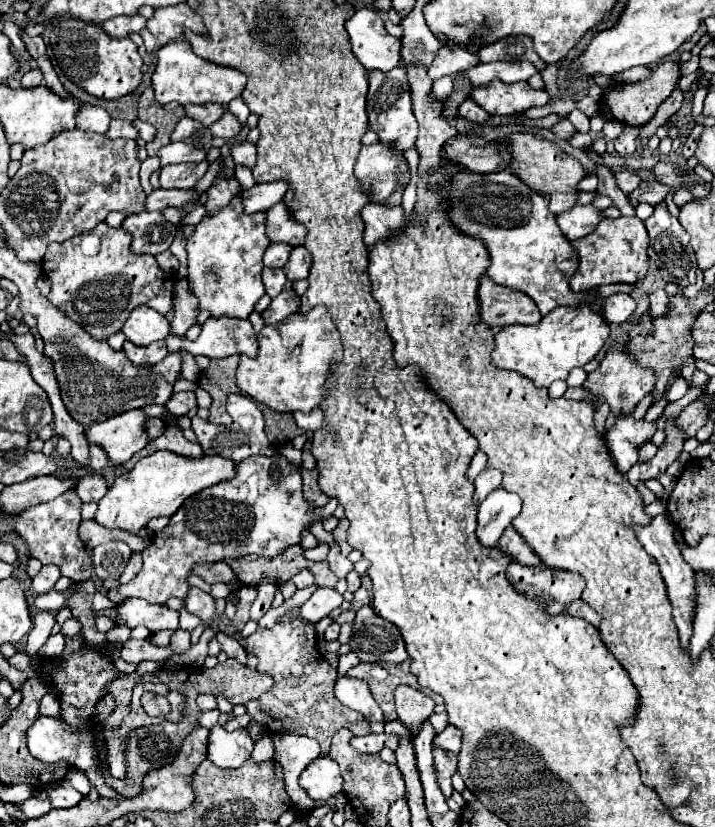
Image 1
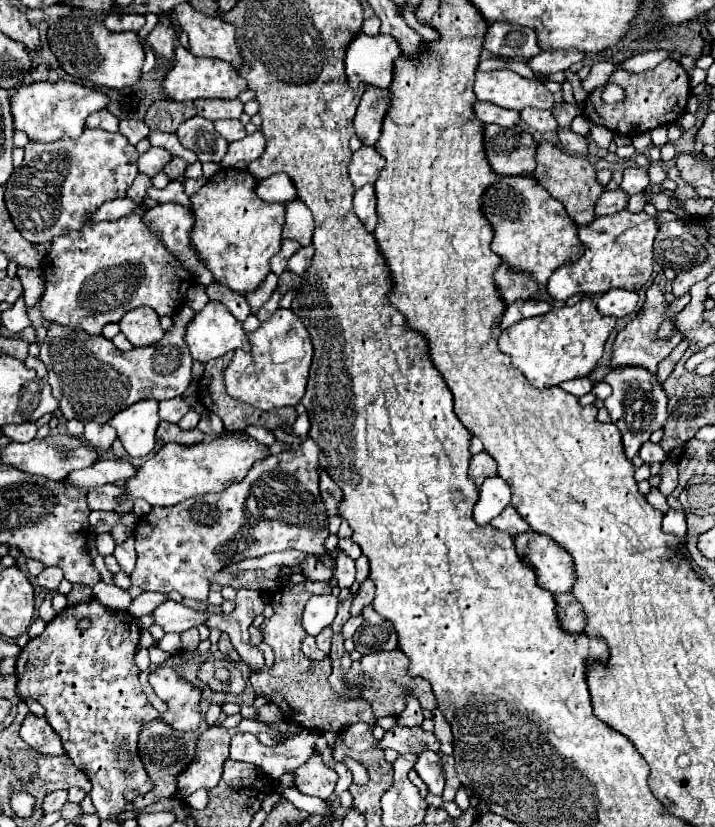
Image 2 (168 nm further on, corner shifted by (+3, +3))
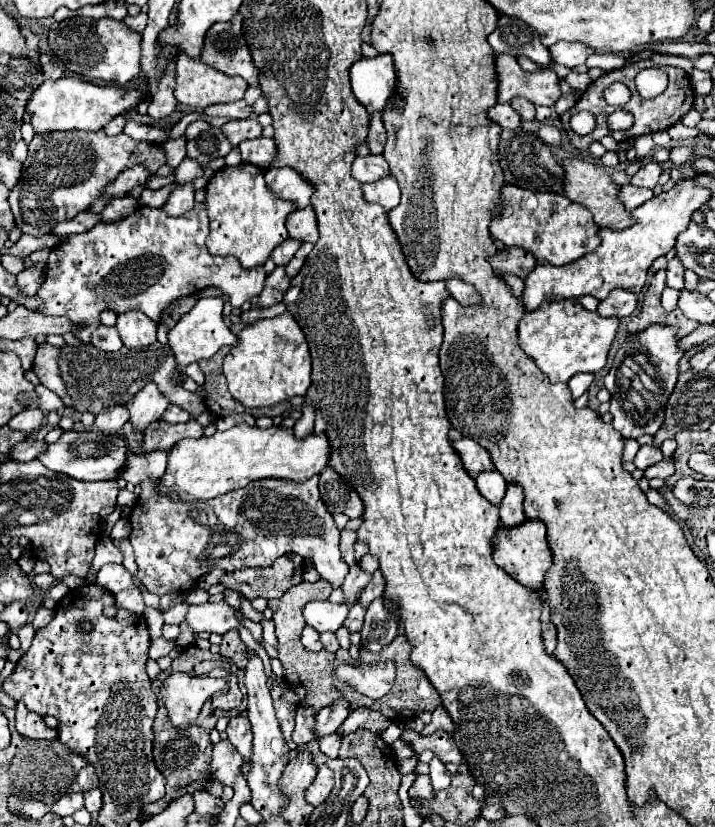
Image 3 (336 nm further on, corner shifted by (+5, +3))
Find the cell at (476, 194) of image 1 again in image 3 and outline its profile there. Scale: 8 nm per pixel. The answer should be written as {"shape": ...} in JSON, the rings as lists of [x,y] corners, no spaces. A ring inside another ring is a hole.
{"shape":[[[506,184],[500,198],[502,212],[493,217],[489,229],[496,240],[504,242],[504,246],[518,246],[530,250],[536,260],[564,266],[592,252],[600,244],[598,226],[594,224],[592,214],[562,194],[530,192]]]}

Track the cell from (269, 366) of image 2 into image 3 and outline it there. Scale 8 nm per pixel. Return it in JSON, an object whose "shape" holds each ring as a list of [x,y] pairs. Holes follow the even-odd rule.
{"shape":[[[284,312],[270,320],[258,320],[238,332],[238,344],[232,346],[224,358],[224,376],[230,394],[246,408],[272,406],[292,396],[306,396],[310,388],[310,364],[312,360],[304,334],[298,322]]]}

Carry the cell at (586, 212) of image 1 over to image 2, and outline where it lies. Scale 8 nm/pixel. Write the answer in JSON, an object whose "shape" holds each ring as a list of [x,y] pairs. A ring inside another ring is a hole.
{"shape":[[[616,188],[612,192],[604,192],[604,194],[600,194],[600,198],[594,206],[594,216],[600,218],[600,216],[616,214],[626,206],[626,202],[628,202],[628,194],[620,192],[620,188]]]}

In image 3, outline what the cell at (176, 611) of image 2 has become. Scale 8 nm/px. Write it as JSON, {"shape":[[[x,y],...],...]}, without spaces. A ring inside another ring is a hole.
{"shape":[[[224,600],[220,602],[206,602],[200,606],[190,606],[186,622],[190,628],[198,632],[210,632],[210,634],[226,634],[232,628],[238,628],[236,612],[232,606],[228,606]]]}

